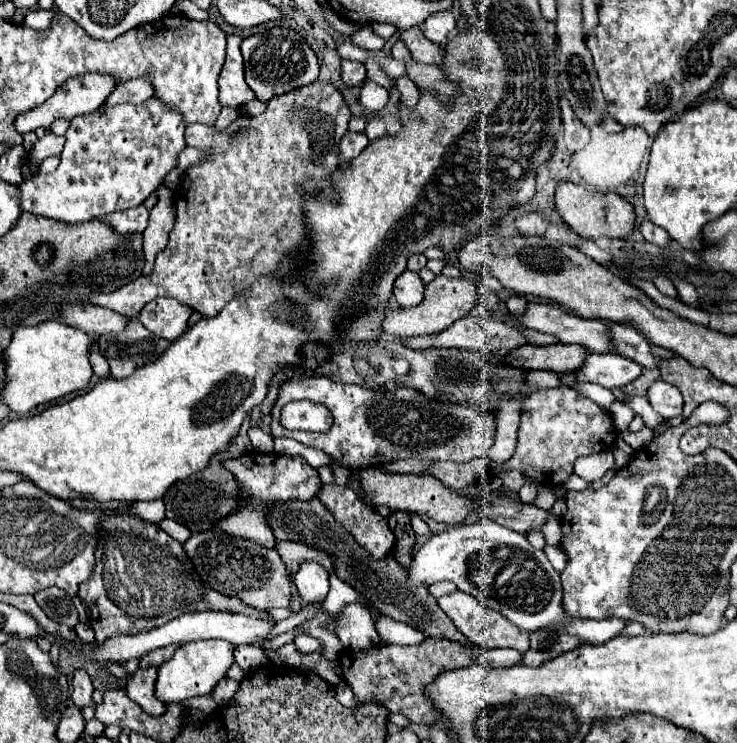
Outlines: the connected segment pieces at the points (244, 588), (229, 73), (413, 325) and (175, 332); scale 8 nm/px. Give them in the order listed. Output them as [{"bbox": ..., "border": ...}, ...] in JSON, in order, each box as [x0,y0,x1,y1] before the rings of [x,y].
[{"bbox":[183,529,295,609],"border":[[[209,529],[193,533],[183,545],[189,559],[193,561],[199,577],[215,591],[221,591],[231,597],[239,597],[243,603],[259,609],[271,607],[289,607],[295,585],[289,579],[289,571],[275,551],[267,549],[251,539],[241,539],[235,535],[225,535],[221,529]]]},{"bbox":[219,37,255,107],"border":[[[227,37],[227,57],[219,77],[219,101],[223,107],[241,107],[255,99],[253,91],[243,79],[243,57],[241,57],[241,37]]]},{"bbox":[381,275,477,339],"border":[[[439,275],[431,285],[425,287],[425,297],[417,307],[405,309],[385,309],[385,319],[381,323],[381,331],[383,335],[391,335],[395,339],[409,339],[415,335],[433,335],[439,333],[447,327],[451,327],[457,319],[469,315],[469,311],[475,307],[477,303],[477,283],[471,279],[447,279],[443,275]]]},{"bbox":[139,299,191,341],"border":[[[155,299],[147,303],[147,307],[143,307],[143,311],[139,313],[139,321],[157,337],[175,341],[187,329],[189,315],[191,309],[173,299]]]}]

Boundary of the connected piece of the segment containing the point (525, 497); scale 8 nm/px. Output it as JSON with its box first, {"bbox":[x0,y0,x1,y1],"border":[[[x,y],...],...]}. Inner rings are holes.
{"bbox":[519,481,537,503],"border":[[[527,481],[521,489],[519,489],[519,498],[523,503],[533,503],[533,499],[537,497],[537,483]]]}

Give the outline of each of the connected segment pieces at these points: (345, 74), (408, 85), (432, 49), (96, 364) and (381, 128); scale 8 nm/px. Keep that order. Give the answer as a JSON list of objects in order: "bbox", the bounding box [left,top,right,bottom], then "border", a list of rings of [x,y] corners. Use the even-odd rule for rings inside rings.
[{"bbox":[341,59,365,87],"border":[[[343,59],[341,61],[341,79],[345,81],[345,85],[353,87],[353,85],[361,85],[365,81],[365,65],[359,63],[359,61],[349,61],[349,59]]]},{"bbox":[397,75,417,105],"border":[[[401,75],[397,79],[397,89],[401,91],[401,101],[405,105],[415,105],[417,103],[417,85],[407,75]]]},{"bbox":[399,27,443,65],"border":[[[415,27],[415,29],[405,29],[399,33],[399,39],[407,45],[407,49],[411,51],[413,59],[419,61],[419,63],[431,63],[431,65],[441,65],[441,59],[443,59],[443,49],[435,43],[431,43],[421,27]]]},{"bbox":[89,339,109,377],"border":[[[93,339],[93,341],[91,341],[89,361],[91,361],[93,373],[95,373],[97,377],[109,377],[109,365],[107,365],[107,359],[99,353],[99,343],[97,343],[97,339]]]},{"bbox":[365,117,387,141],"border":[[[373,117],[373,119],[369,119],[369,121],[367,121],[367,129],[365,129],[365,133],[367,133],[369,141],[375,141],[375,139],[383,137],[383,135],[387,133],[387,131],[385,131],[385,123],[383,123],[383,119],[381,119],[381,117]]]}]

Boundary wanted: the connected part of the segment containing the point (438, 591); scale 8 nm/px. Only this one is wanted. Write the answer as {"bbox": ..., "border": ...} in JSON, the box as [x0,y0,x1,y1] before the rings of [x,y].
{"bbox":[429,581,457,597],"border":[[[439,581],[439,583],[435,583],[435,585],[429,587],[429,591],[431,591],[433,597],[441,597],[441,595],[451,593],[451,591],[455,591],[455,589],[457,589],[457,587],[455,587],[451,581]]]}

